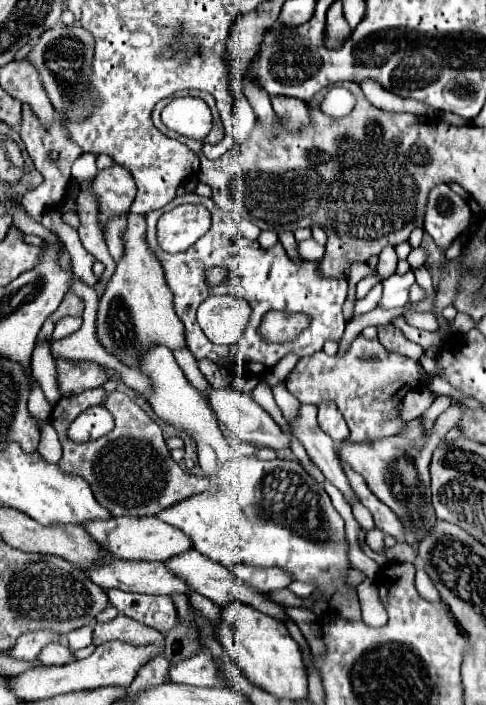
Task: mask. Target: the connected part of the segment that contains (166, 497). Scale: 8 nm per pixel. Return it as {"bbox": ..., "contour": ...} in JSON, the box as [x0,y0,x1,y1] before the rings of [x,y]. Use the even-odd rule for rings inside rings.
{"bbox":[51,387,211,517],"contour":[[[103,387],[101,389],[89,389],[89,391],[83,391],[83,393],[77,393],[77,395],[71,395],[71,397],[61,397],[55,405],[53,405],[53,411],[51,411],[51,423],[53,427],[57,429],[59,433],[59,439],[61,439],[61,445],[63,445],[63,457],[59,461],[59,465],[69,471],[69,473],[75,473],[75,475],[81,475],[93,489],[93,495],[95,499],[99,501],[99,505],[103,505],[113,517],[117,515],[131,515],[131,517],[141,517],[141,515],[155,515],[159,513],[161,509],[165,509],[167,505],[175,505],[177,501],[189,497],[189,495],[197,495],[197,493],[203,493],[203,491],[209,491],[211,483],[207,477],[197,477],[197,475],[191,475],[187,471],[183,471],[169,455],[167,447],[165,447],[165,441],[163,441],[163,435],[161,435],[161,429],[159,425],[139,407],[135,405],[135,401],[131,401],[125,393],[119,393],[119,391],[113,391],[113,393],[107,393]],[[91,405],[103,405],[107,407],[107,411],[115,417],[115,427],[113,431],[109,431],[105,437],[99,437],[95,441],[87,441],[87,443],[79,443],[75,445],[75,441],[71,441],[67,437],[67,429],[69,425],[73,423],[73,419],[85,411],[87,407]]]}

